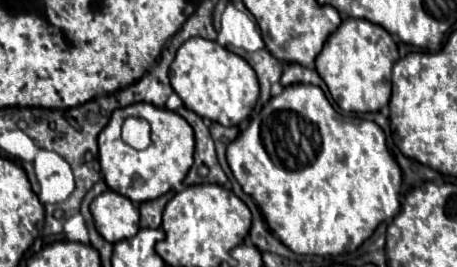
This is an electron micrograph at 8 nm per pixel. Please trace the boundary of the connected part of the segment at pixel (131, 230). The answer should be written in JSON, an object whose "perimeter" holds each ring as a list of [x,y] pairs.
{"perimeter":[[[105,191],[95,197],[91,203],[91,213],[99,235],[109,243],[129,239],[139,231],[137,205],[115,191]]]}

